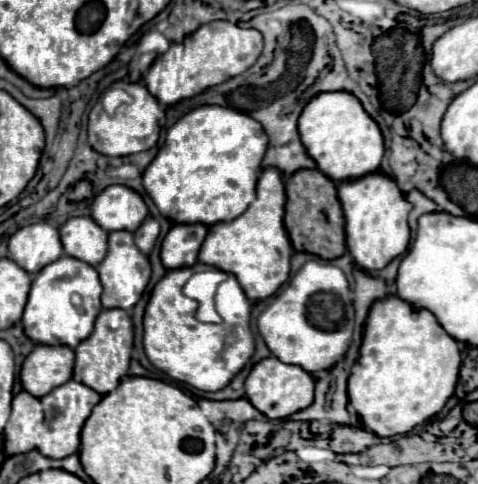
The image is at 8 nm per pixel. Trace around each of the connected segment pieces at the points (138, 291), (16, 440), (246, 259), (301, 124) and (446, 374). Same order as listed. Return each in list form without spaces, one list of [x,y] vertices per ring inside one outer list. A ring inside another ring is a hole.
[[[126,230],[108,234],[108,254],[96,266],[96,272],[104,286],[102,306],[104,308],[122,308],[122,310],[134,308],[134,304],[140,300],[140,296],[150,280],[150,274],[152,274],[148,256],[144,252],[138,252],[138,246],[134,244],[134,234],[126,232]]]
[[[26,390],[18,392],[12,400],[12,414],[4,428],[4,450],[8,456],[36,448],[36,438],[44,428],[42,404]]]
[[[264,168],[262,176],[258,178],[256,202],[252,202],[248,210],[236,220],[212,224],[200,248],[198,260],[208,266],[216,266],[222,272],[234,274],[246,296],[252,300],[272,296],[288,280],[290,274],[292,244],[284,228],[284,204],[286,192],[282,174],[278,168]]]
[[[320,92],[314,96],[298,118],[298,132],[306,152],[316,160],[318,170],[336,182],[358,178],[380,168],[384,156],[382,132],[360,100],[350,96],[350,92]]]
[[[386,296],[382,300],[376,300],[368,312],[360,358],[354,364],[352,376],[348,380],[348,396],[352,410],[378,436],[406,434],[444,408],[446,400],[454,394],[460,362],[460,342],[454,340],[442,328],[442,324],[438,324],[436,316],[430,310],[414,310],[410,302],[398,296]]]

